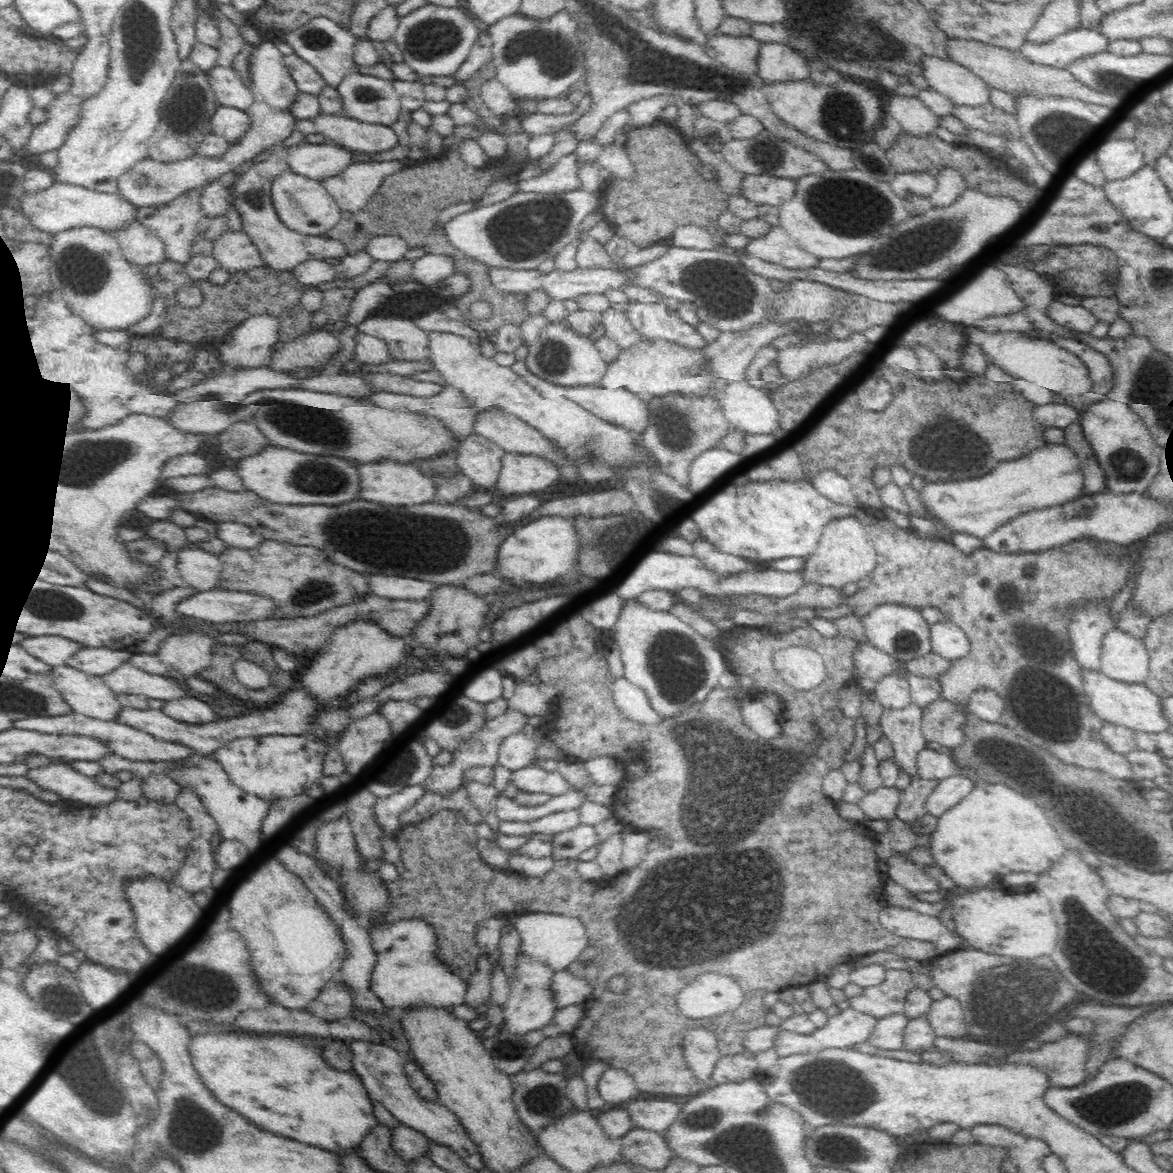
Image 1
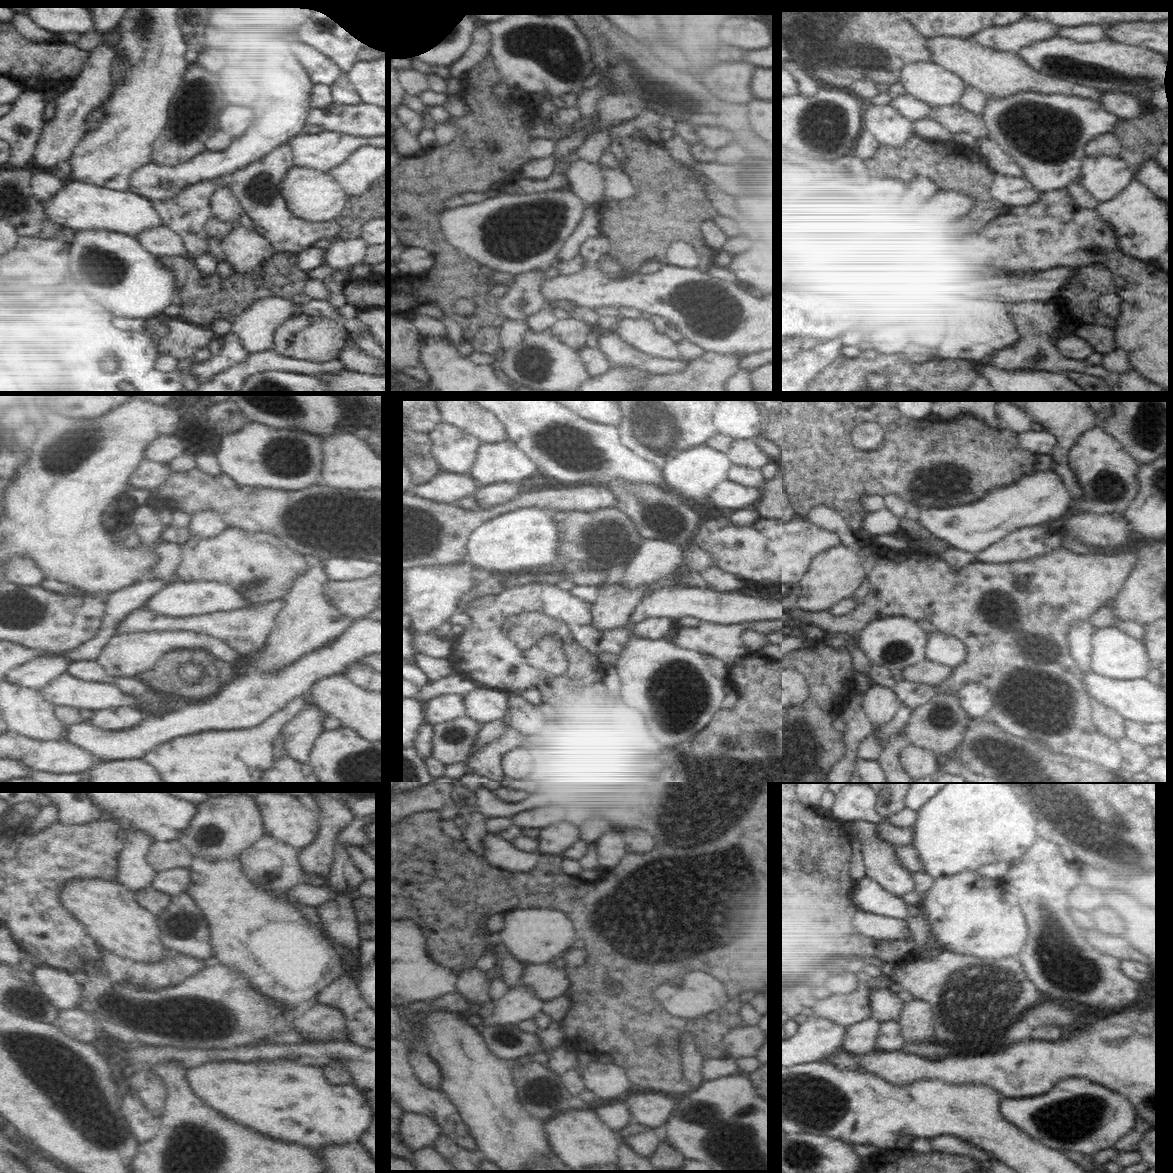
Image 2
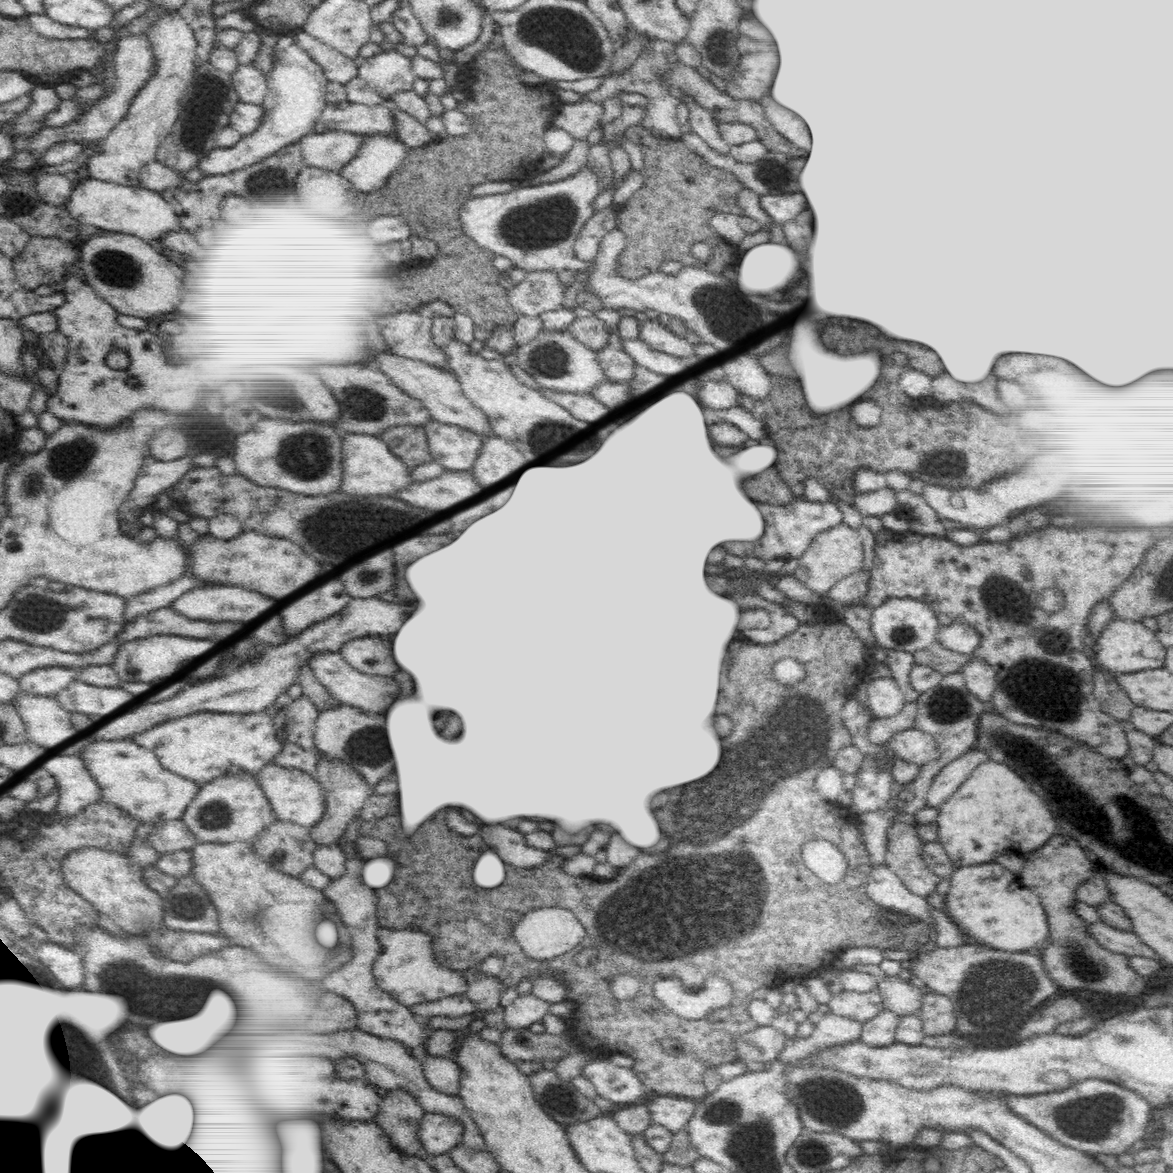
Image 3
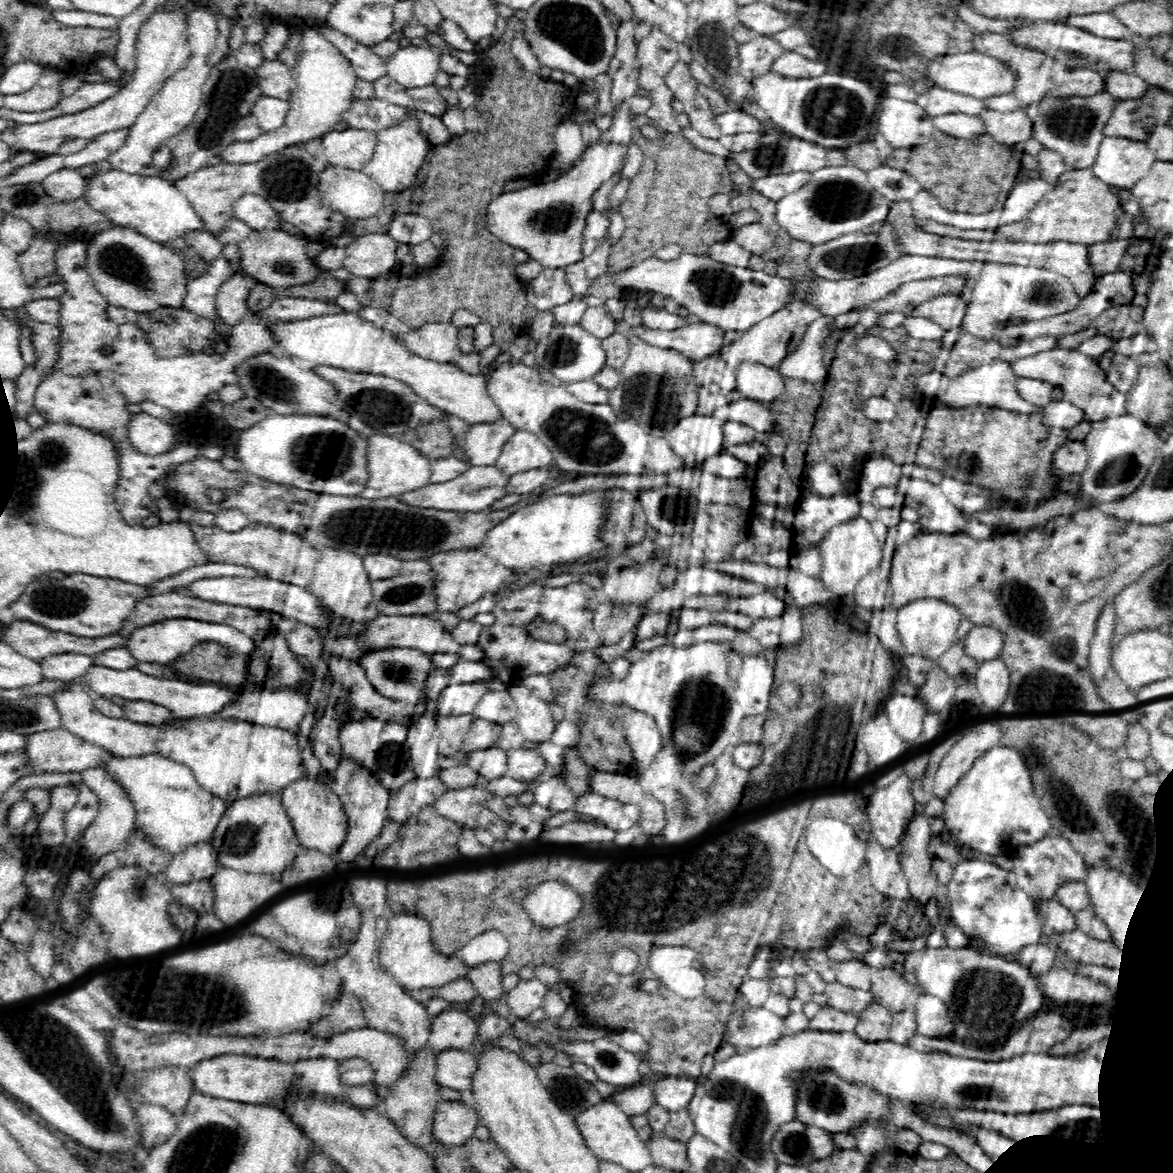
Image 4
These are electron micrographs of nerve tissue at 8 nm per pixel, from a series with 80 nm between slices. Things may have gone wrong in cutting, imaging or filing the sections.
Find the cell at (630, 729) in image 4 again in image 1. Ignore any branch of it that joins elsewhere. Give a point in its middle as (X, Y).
(633, 703)

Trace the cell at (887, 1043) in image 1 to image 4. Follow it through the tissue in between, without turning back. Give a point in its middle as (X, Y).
(873, 1023)

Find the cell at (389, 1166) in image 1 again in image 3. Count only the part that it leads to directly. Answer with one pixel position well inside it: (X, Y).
(399, 1113)

